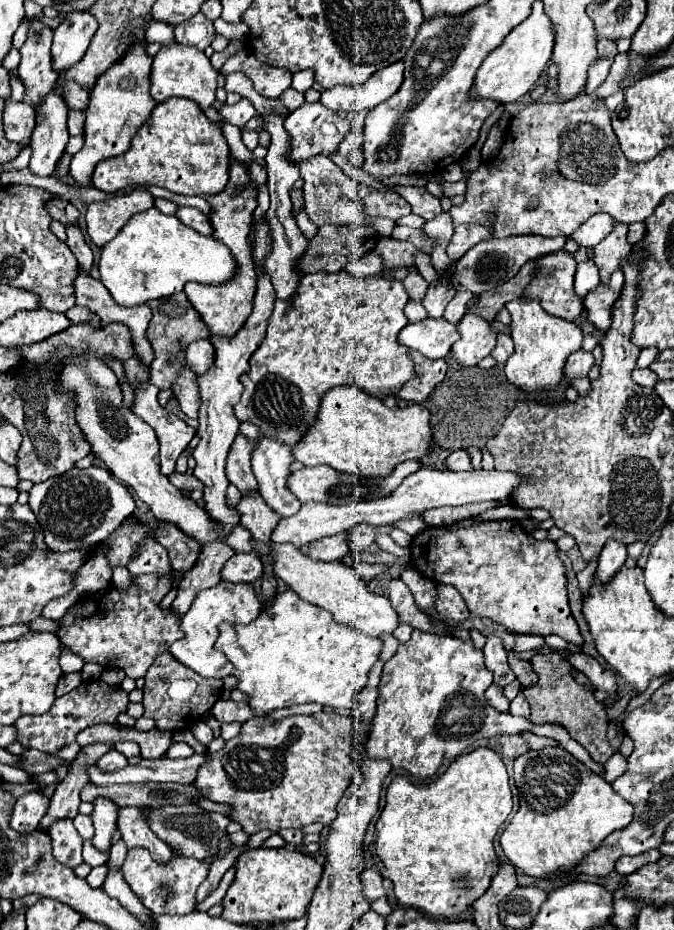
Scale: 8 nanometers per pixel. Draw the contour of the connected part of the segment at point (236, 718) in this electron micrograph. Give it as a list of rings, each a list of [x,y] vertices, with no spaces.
[[[218,700],[212,708],[212,716],[220,722],[246,722],[248,718],[256,716],[248,702],[234,702],[234,700]]]

